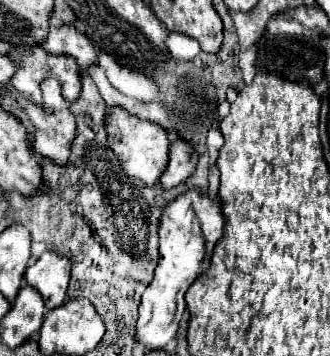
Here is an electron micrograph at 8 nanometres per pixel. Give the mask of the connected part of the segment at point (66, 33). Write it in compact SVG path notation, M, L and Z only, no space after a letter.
M63 24L61 28L51 26L49 30L49 38L43 44L45 50L49 50L51 54L67 54L73 56L81 68L81 72L85 72L89 66L97 64L99 52L95 50L93 42L79 32L75 26L67 26Z

